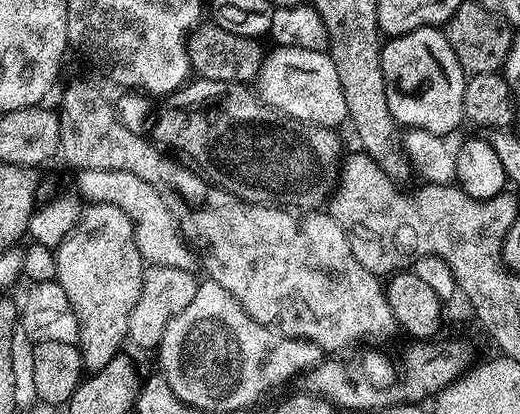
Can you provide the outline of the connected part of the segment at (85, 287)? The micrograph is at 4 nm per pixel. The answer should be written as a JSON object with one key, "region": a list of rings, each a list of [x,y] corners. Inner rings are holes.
{"region":[[[89,203],[82,208],[81,218],[57,246],[57,282],[67,291],[71,307],[79,319],[79,348],[85,368],[96,371],[107,367],[122,352],[129,332],[127,323],[139,291],[147,263],[135,243],[131,219],[119,207],[107,203]]]}

